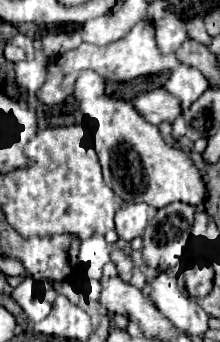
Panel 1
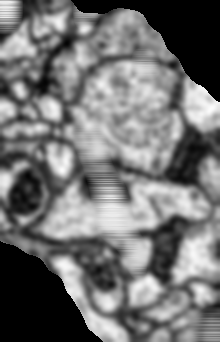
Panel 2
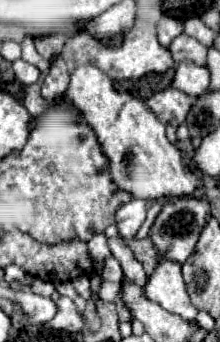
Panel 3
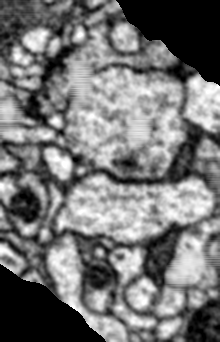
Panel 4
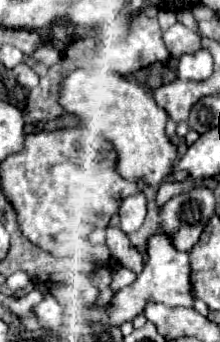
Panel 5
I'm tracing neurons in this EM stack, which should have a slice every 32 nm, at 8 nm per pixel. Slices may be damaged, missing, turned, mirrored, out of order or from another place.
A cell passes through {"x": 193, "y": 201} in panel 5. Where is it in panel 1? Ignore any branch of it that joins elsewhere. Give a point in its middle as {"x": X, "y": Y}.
{"x": 167, "y": 235}

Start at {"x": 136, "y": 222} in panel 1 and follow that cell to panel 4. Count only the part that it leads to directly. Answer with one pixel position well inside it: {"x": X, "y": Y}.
{"x": 59, "y": 163}

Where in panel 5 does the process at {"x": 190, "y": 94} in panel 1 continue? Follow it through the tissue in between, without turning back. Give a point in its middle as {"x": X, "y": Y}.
{"x": 193, "y": 66}

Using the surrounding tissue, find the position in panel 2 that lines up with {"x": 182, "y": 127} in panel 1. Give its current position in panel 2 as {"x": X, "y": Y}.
{"x": 110, "y": 257}

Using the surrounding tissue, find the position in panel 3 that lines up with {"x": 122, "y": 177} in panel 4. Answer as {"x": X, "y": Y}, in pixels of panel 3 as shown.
{"x": 108, "y": 158}

